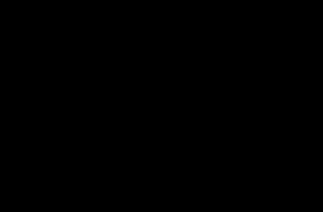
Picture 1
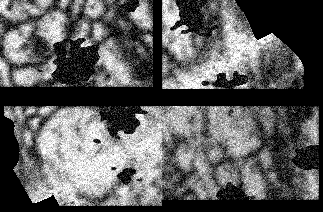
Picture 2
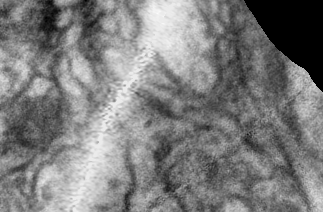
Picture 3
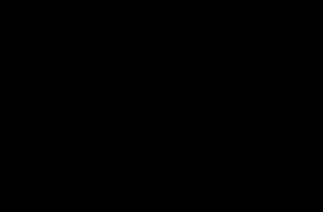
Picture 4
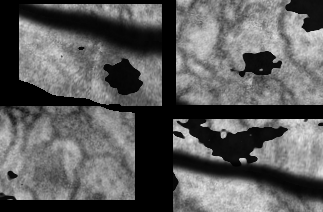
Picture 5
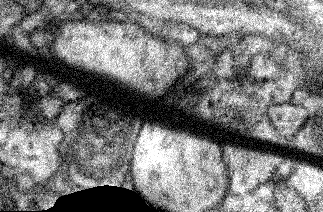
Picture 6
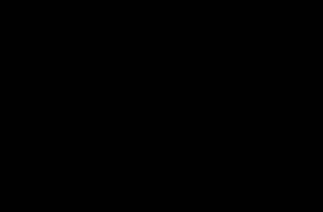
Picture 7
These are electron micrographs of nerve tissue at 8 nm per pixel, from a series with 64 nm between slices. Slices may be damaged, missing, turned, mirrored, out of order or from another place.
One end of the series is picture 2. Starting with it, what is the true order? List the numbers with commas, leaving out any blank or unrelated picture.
2, 5, 3, 6

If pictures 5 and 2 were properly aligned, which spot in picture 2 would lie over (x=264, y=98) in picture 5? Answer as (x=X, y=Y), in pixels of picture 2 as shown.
(x=184, y=131)

